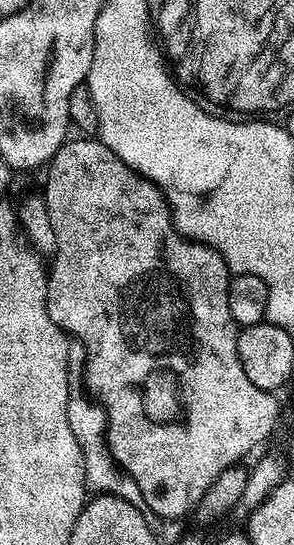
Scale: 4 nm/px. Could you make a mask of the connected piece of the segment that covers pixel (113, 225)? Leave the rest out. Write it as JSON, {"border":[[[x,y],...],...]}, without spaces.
{"border":[[[68,139],[48,162],[46,189],[44,196],[48,203],[48,219],[52,219],[52,231],[56,231],[56,247],[48,265],[46,286],[46,306],[52,323],[56,323],[73,340],[84,343],[86,348],[86,379],[89,388],[106,408],[106,446],[119,469],[123,469],[134,480],[136,487],[144,495],[151,511],[160,518],[176,521],[185,518],[185,513],[193,514],[204,495],[216,483],[220,471],[239,464],[245,453],[262,445],[274,433],[278,425],[278,401],[269,389],[256,387],[244,375],[238,354],[238,334],[240,327],[228,311],[228,287],[232,276],[224,259],[212,247],[191,241],[174,226],[170,214],[170,204],[146,177],[141,177],[128,163],[121,161],[108,146],[98,139]]]}

